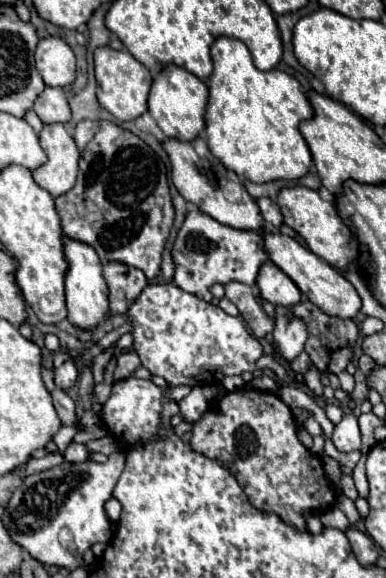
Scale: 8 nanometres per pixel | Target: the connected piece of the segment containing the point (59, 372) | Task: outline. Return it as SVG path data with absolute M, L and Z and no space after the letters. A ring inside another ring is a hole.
M65 361L59 369L55 369L55 385L63 391L67 391L69 387L73 387L79 379L79 369L73 361Z

